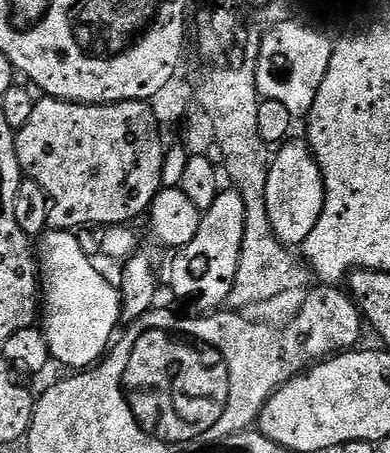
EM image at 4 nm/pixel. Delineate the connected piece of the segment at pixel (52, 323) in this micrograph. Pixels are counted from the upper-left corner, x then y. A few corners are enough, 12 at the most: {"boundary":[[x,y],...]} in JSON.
{"boundary":[[75,232],[39,238],[42,332],[83,371],[113,344],[121,290]]}

